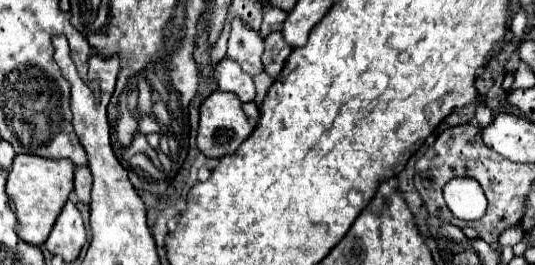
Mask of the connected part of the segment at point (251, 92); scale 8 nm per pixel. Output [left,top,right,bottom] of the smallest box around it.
[213,58,255,102]

